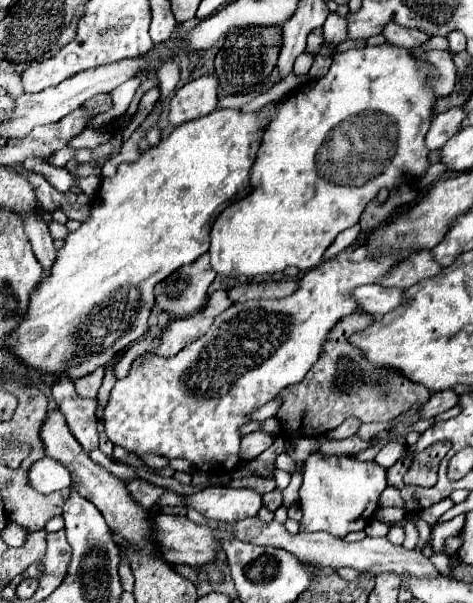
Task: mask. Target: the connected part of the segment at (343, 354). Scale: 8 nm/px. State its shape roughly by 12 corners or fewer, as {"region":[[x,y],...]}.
{"region":[[374,318],[336,322],[306,378],[282,390],[292,438],[348,416],[388,422],[428,402],[426,386],[370,366],[348,344]]}

